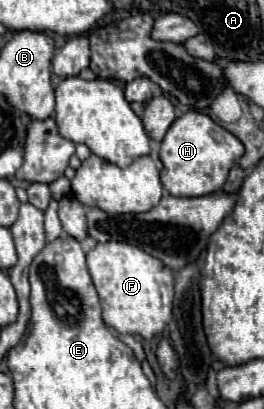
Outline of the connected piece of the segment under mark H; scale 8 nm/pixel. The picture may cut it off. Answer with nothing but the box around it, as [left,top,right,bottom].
[161,111,245,197]

